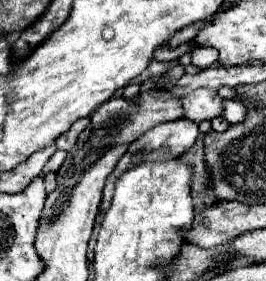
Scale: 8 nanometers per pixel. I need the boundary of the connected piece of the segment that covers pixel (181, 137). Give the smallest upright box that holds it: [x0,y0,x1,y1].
[100,119,198,217]

